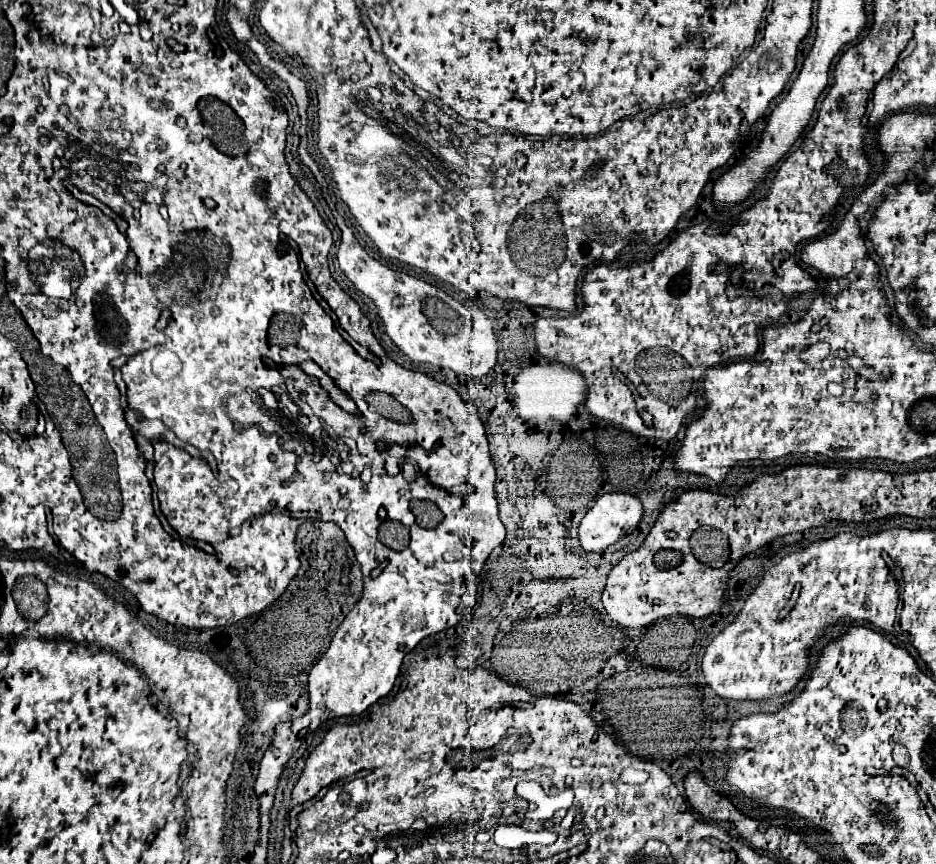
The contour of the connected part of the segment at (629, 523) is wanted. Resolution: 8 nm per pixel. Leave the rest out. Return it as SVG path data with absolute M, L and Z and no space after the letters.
M612 492L612 494L604 494L600 496L594 506L586 512L586 516L582 518L580 526L578 526L578 540L580 546L586 552L602 552L606 550L610 544L618 542L622 536L630 534L638 522L642 518L642 504L636 496L630 494L620 494L620 492Z

